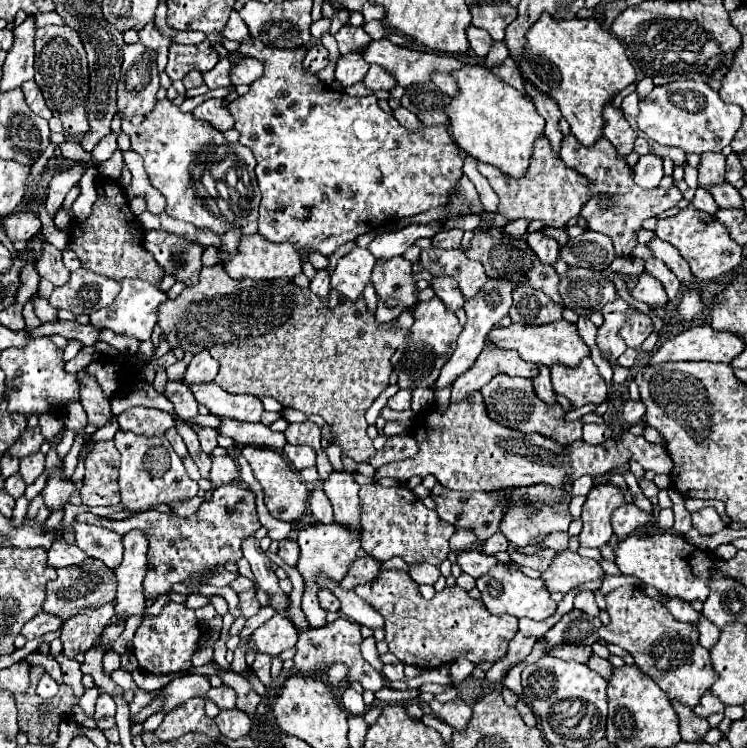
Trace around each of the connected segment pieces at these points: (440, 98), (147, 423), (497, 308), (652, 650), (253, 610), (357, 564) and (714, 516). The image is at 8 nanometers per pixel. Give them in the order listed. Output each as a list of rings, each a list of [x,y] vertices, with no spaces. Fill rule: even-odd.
[[[425,82],[409,86],[407,94],[401,98],[401,104],[411,110],[425,126],[449,126],[449,120],[445,116],[449,100],[451,98],[441,92],[433,82]]]
[[[135,406],[117,416],[119,428],[125,432],[141,434],[141,436],[165,436],[163,432],[175,426],[175,420],[169,412],[157,408]]]
[[[489,278],[489,282],[479,290],[479,294],[477,294],[475,298],[471,298],[471,300],[463,306],[463,310],[467,312],[467,326],[463,328],[463,332],[461,332],[459,338],[457,338],[457,348],[455,348],[453,356],[443,364],[441,374],[439,374],[437,382],[433,384],[433,392],[441,390],[441,388],[445,388],[445,386],[451,386],[451,384],[457,380],[457,376],[461,376],[463,372],[467,372],[467,370],[475,364],[477,356],[481,354],[481,350],[483,350],[483,346],[485,346],[485,336],[491,332],[491,328],[493,328],[503,316],[507,316],[507,312],[509,312],[509,308],[511,308],[511,292],[513,292],[513,284],[511,284],[511,282]]]
[[[621,586],[609,592],[605,602],[611,622],[599,628],[599,636],[605,642],[613,642],[625,648],[633,656],[635,664],[663,688],[669,700],[677,700],[691,708],[699,704],[701,696],[715,680],[715,670],[709,658],[709,650],[701,648],[699,644],[697,626],[675,620],[661,602],[653,602],[653,598],[649,598],[637,586]]]
[[[255,588],[239,594],[239,610],[241,610],[241,616],[243,616],[243,618],[255,616],[255,614],[259,612],[259,608],[261,608],[261,604],[259,604],[257,598],[255,598]]]
[[[369,556],[357,558],[357,560],[351,564],[347,576],[341,580],[341,588],[353,590],[353,588],[357,588],[359,584],[371,582],[377,574],[379,574],[379,562],[377,562],[375,558],[369,558]]]
[[[703,508],[699,512],[693,512],[693,528],[697,528],[701,534],[715,534],[725,528],[721,516],[715,512],[715,508]]]

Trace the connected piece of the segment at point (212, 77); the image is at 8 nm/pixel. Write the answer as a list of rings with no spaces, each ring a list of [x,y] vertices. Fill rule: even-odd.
[[[221,58],[215,68],[211,68],[209,72],[203,72],[203,80],[211,90],[233,88],[233,84],[229,80],[229,70],[231,70],[231,62],[227,58]]]

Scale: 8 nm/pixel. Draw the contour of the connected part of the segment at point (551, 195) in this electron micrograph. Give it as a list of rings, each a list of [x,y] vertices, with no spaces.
[[[541,136],[535,142],[533,158],[529,164],[529,170],[523,178],[509,178],[501,174],[497,168],[485,162],[477,162],[479,172],[491,182],[493,190],[499,196],[499,206],[497,212],[509,220],[517,218],[527,218],[527,220],[541,220],[545,226],[553,228],[565,228],[569,218],[579,216],[581,206],[589,200],[589,182],[585,176],[577,174],[575,170],[567,168],[559,156],[551,150],[549,140]]]

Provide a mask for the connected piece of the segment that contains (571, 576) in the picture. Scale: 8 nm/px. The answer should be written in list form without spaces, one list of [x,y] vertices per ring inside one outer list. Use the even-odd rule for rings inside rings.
[[[565,550],[555,556],[553,564],[541,574],[541,578],[545,580],[549,592],[567,594],[585,582],[603,580],[605,572],[597,560],[581,558],[577,552]]]

